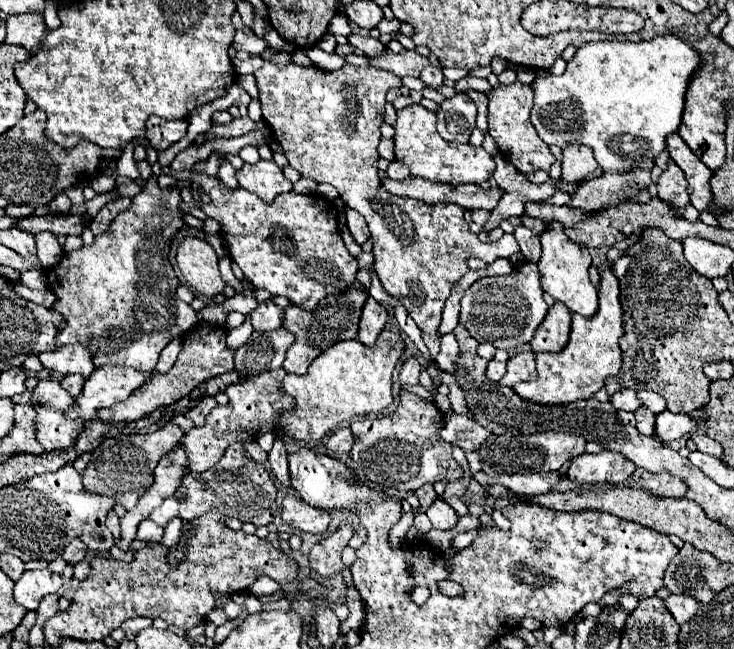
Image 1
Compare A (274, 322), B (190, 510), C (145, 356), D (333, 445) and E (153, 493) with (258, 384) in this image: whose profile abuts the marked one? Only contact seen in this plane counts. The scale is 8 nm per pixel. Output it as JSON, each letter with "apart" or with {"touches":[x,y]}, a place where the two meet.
{"A":"apart","B":{"touches":[219,459]},"C":"apart","D":"apart","E":{"touches":[187,456]}}

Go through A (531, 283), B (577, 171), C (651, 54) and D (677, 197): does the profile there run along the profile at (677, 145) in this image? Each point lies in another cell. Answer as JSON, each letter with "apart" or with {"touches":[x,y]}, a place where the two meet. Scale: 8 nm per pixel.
{"A":"apart","B":"apart","C":{"touches":[667,139]},"D":{"touches":[684,177]}}

